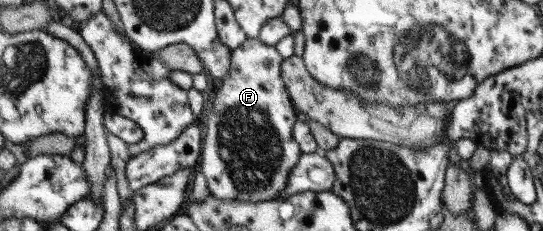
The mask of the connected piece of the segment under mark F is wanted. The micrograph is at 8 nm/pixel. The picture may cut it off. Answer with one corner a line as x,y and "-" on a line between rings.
246,38
239,47
230,50
229,71
213,97
200,147
199,169
205,177
208,194
217,200
250,203
275,200
297,163
301,153
298,143
292,138
292,127
299,115
280,76
282,60
274,46
265,45
257,38

